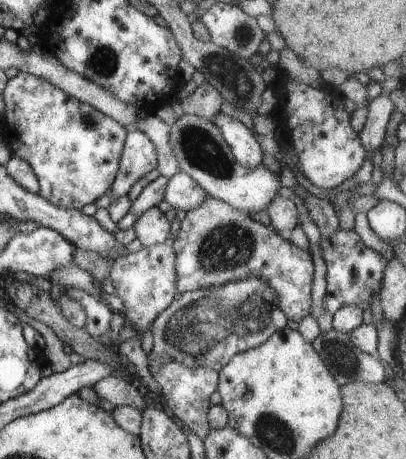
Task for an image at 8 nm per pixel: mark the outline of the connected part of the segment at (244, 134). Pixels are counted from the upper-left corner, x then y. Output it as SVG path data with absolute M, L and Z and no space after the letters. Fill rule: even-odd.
M221 111L211 121L220 130L221 136L230 146L236 161L250 169L256 169L262 164L263 153L252 129L237 118Z

